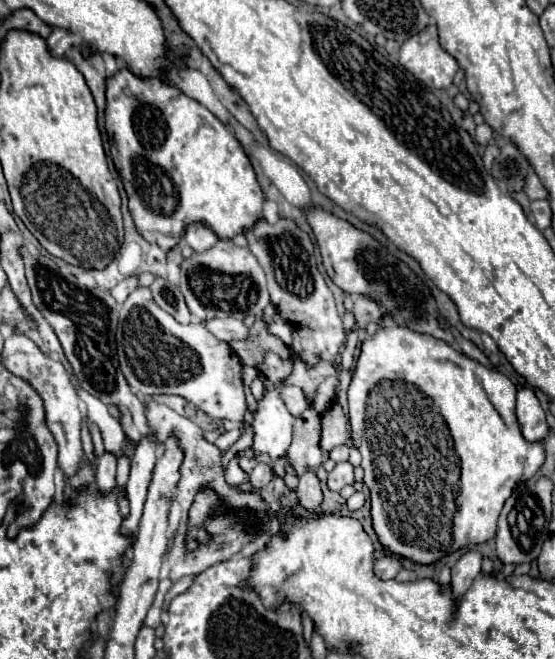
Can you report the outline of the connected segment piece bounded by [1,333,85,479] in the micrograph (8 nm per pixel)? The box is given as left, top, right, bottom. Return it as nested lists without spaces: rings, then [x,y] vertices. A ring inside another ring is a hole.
[[[13,333],[1,351],[1,363],[5,365],[5,369],[9,373],[13,373],[15,377],[27,381],[43,399],[45,403],[45,419],[47,419],[47,427],[55,437],[55,443],[59,447],[59,469],[63,471],[63,477],[71,477],[79,471],[81,463],[83,463],[83,447],[81,447],[81,437],[79,437],[79,427],[81,427],[81,409],[79,409],[79,397],[75,393],[73,383],[69,381],[69,375],[65,373],[63,365],[59,361],[53,361],[51,357],[47,357],[45,353],[39,351],[39,347],[25,337],[23,333]]]

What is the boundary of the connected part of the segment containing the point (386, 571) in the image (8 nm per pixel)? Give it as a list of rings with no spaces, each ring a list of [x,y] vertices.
[[[383,555],[381,559],[375,561],[375,567],[373,567],[375,575],[383,581],[393,579],[399,573],[399,569],[401,569],[401,563],[399,563],[399,557],[395,555]]]

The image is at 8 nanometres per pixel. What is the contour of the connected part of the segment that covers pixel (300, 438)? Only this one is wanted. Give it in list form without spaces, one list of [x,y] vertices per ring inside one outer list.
[[[307,409],[295,419],[293,443],[287,457],[289,467],[293,467],[297,477],[321,467],[323,451],[319,447],[319,413],[315,409]]]

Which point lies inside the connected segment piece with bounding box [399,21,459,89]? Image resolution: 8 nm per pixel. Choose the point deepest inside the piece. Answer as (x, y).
(422, 55)

